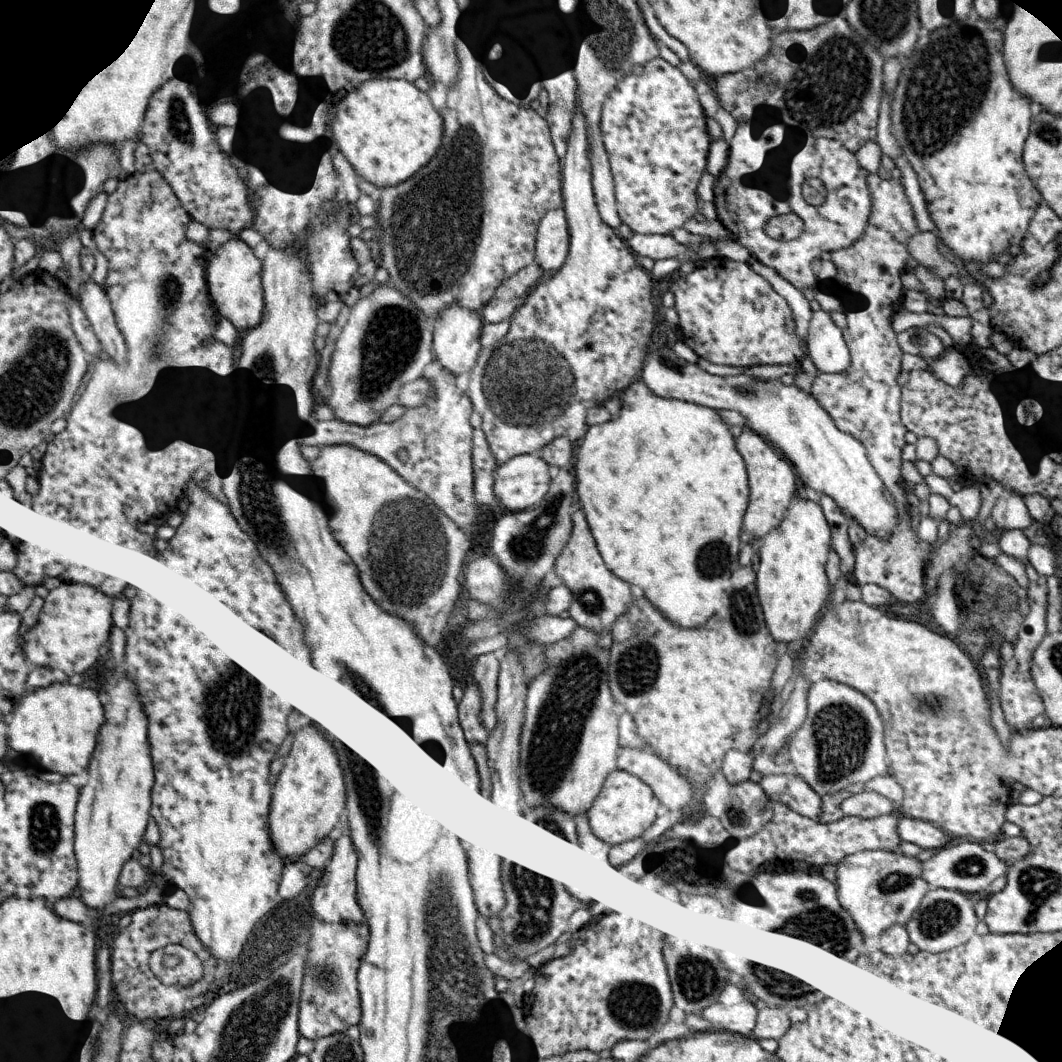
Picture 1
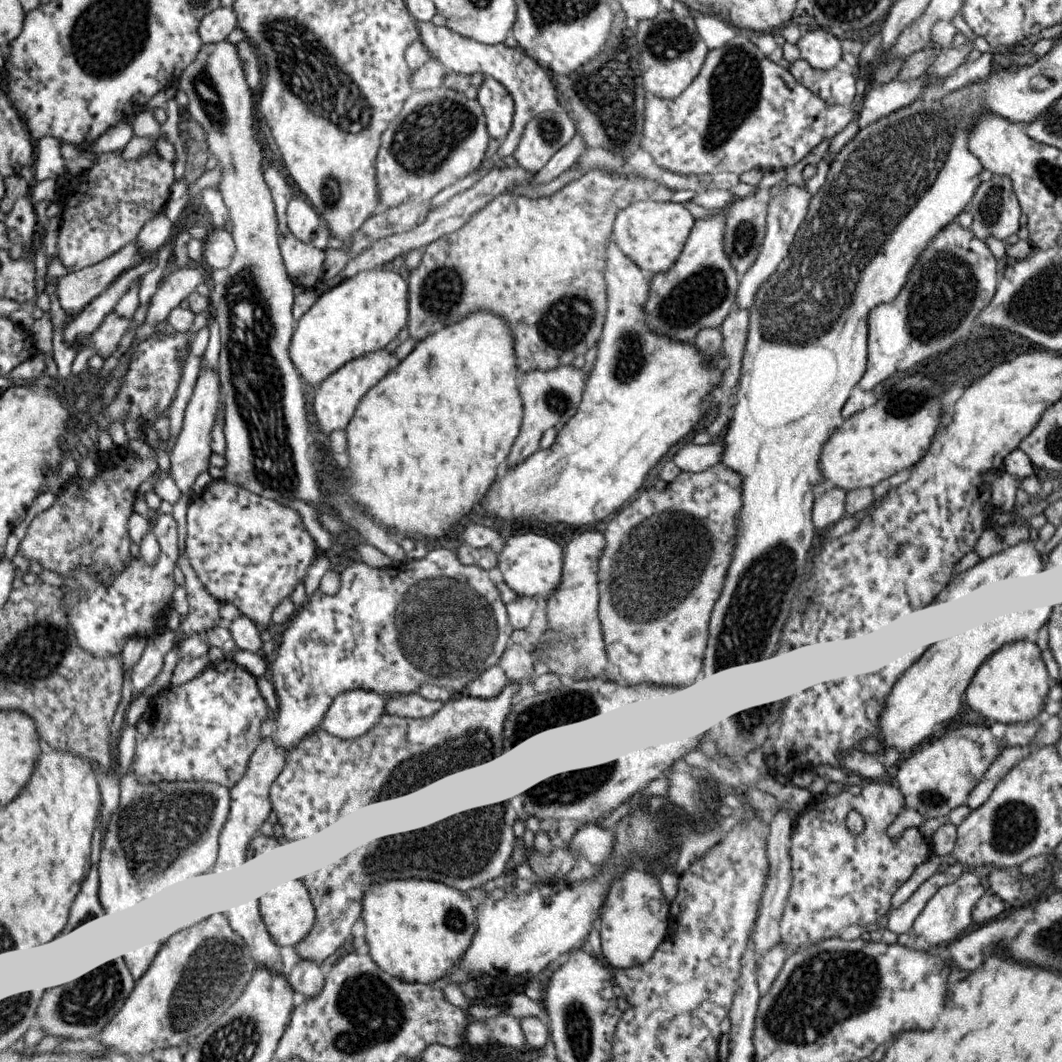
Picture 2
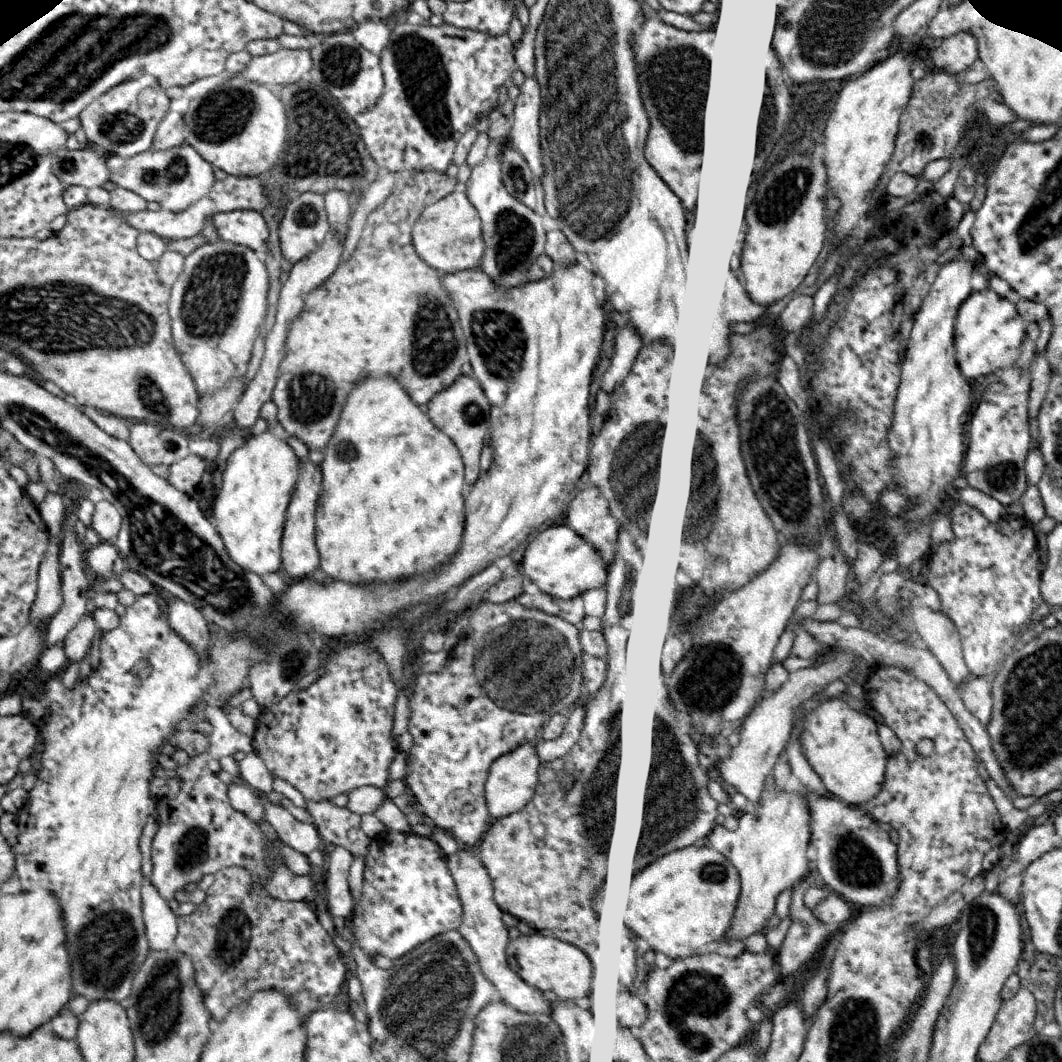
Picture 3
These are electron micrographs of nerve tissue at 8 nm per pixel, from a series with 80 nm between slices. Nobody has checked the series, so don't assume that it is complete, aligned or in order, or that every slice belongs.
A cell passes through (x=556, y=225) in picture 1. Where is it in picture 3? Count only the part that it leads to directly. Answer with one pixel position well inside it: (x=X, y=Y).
(x=513, y=778)

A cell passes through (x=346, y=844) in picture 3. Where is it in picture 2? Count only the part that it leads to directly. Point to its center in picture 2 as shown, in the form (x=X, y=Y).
(x=203, y=613)

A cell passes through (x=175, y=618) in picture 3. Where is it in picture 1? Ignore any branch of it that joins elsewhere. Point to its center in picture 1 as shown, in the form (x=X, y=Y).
(x=827, y=348)

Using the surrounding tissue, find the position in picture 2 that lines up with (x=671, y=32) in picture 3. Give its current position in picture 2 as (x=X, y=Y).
(x=964, y=231)

